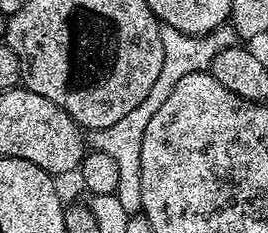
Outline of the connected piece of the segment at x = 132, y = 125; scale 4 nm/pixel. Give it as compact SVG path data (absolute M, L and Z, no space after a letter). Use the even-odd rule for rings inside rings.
M227 23L211 32L209 36L204 37L181 33L180 30L166 25L160 28L160 33L162 45L161 72L146 95L145 100L141 101L130 113L125 113L125 116L121 117L117 124L109 126L107 129L90 132L89 135L90 148L94 151L108 154L116 162L117 169L120 172L116 195L128 215L140 214L142 212L141 142L145 135L145 128L149 125L149 120L153 117L153 113L157 113L157 110L161 109L166 98L172 93L174 85L177 85L181 78L188 76L189 73L207 71L211 66L212 57L218 51L234 47L239 41L235 28Z

